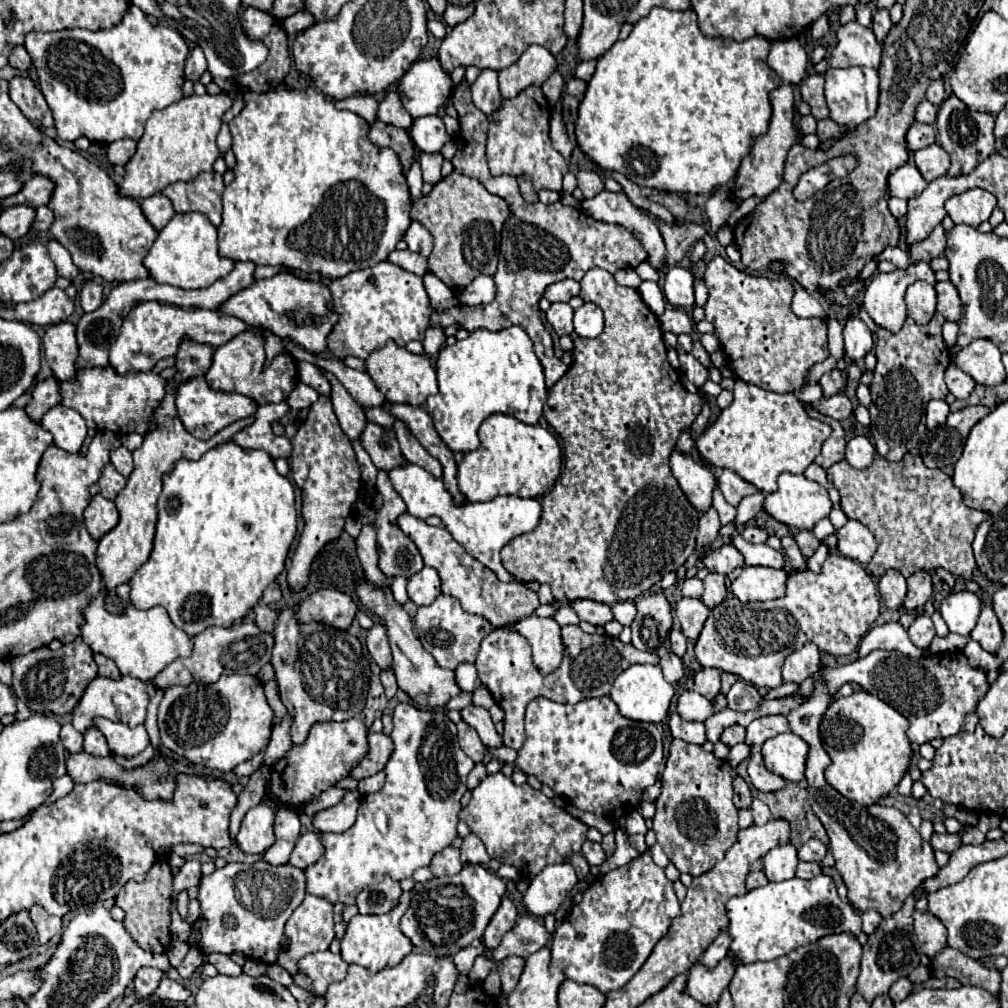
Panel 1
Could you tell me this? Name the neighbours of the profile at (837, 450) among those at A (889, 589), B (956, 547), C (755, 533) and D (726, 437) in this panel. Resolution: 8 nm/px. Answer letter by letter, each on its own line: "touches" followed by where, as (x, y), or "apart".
A: apart
B: touches (835, 462)
C: apart
D: touches (827, 424)

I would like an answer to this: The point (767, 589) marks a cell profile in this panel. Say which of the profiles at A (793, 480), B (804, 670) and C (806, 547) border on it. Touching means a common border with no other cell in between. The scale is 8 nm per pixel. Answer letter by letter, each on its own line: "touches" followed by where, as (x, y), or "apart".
A: apart
B: apart
C: apart

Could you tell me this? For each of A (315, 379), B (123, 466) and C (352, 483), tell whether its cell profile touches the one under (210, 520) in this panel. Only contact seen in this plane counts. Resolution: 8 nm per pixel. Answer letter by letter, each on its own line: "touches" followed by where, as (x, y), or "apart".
A: apart
B: apart
C: touches (293, 483)

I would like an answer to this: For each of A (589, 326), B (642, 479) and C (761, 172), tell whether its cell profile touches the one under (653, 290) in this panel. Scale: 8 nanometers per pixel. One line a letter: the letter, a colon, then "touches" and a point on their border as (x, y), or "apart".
A: apart
B: touches (645, 303)
C: apart

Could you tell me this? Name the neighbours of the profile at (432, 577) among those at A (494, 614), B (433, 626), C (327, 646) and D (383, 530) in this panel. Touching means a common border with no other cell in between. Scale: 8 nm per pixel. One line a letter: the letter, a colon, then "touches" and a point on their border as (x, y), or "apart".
A: touches (437, 574)
B: touches (430, 602)
C: apart
D: touches (415, 572)

